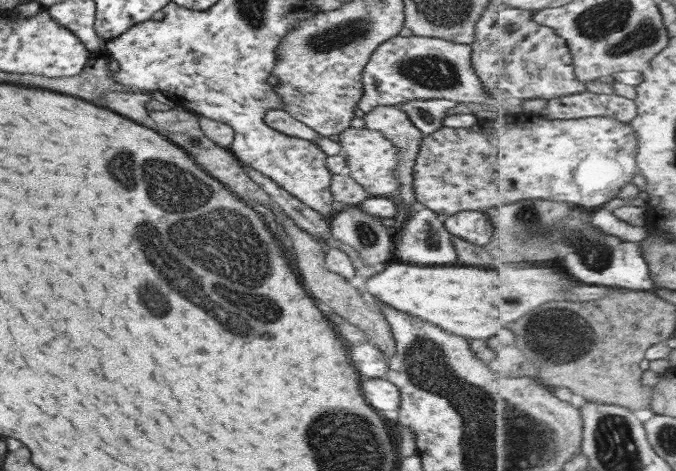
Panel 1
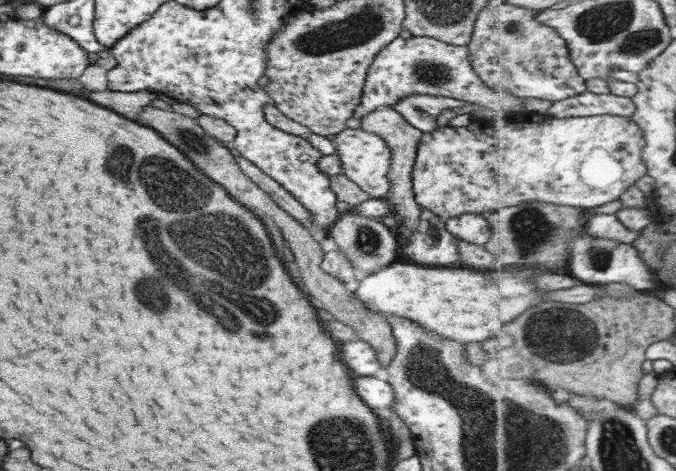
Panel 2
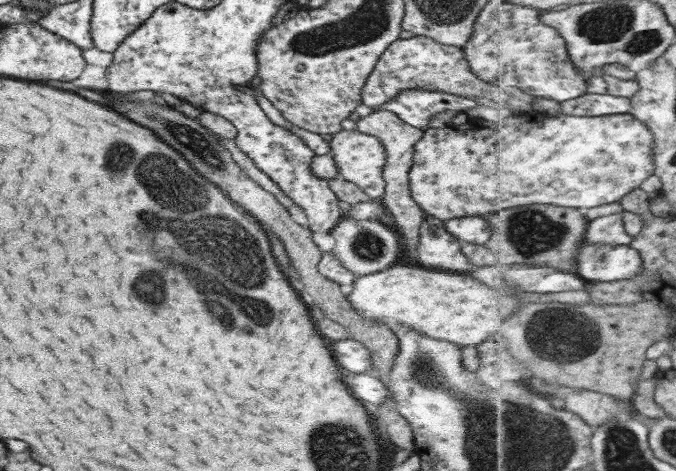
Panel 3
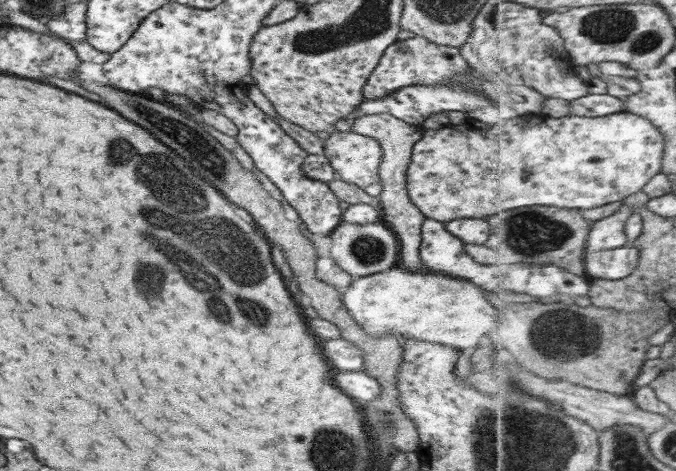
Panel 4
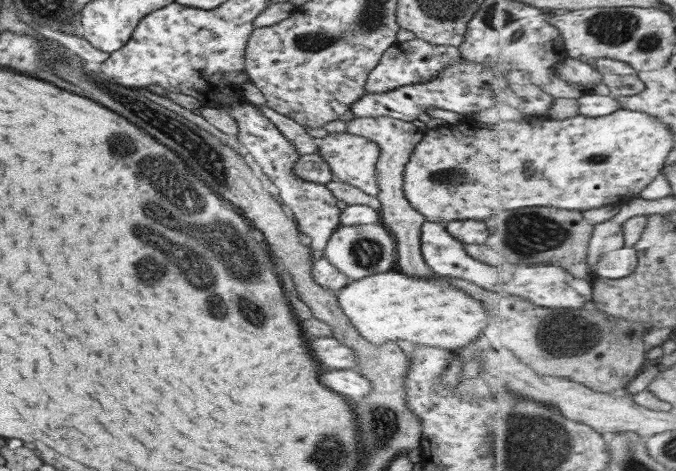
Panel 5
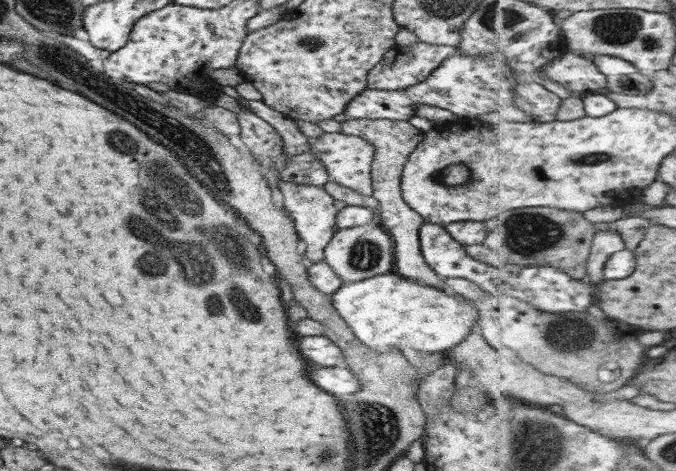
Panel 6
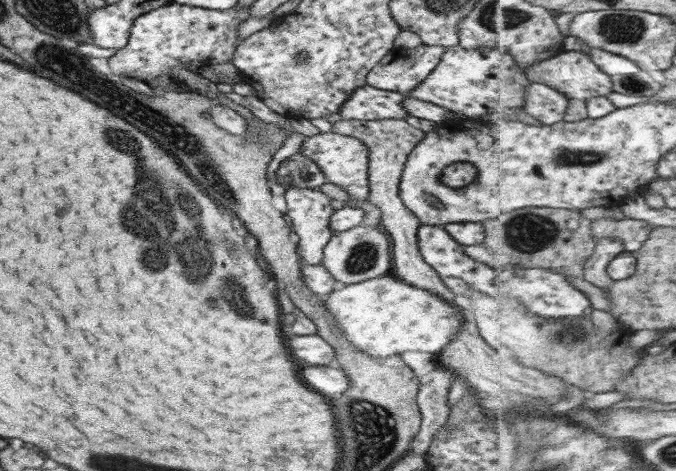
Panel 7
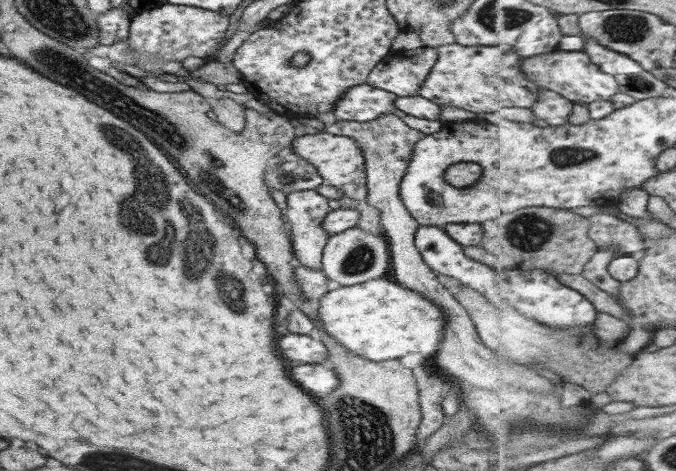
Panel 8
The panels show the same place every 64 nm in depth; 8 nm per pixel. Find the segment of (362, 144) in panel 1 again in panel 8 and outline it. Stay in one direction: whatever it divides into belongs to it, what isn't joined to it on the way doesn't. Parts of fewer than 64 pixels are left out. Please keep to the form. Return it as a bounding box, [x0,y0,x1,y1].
[291,131,368,201]

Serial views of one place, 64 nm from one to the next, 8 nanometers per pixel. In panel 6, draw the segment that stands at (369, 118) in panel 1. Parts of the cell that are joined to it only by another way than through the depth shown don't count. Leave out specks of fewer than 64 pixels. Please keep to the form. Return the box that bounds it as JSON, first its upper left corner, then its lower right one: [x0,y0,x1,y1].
[341,119,448,288]

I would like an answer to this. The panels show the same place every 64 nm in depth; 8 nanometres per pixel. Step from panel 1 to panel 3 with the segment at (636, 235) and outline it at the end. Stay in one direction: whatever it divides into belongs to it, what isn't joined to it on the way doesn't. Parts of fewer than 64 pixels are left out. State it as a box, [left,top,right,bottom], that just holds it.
[587,212,635,245]

